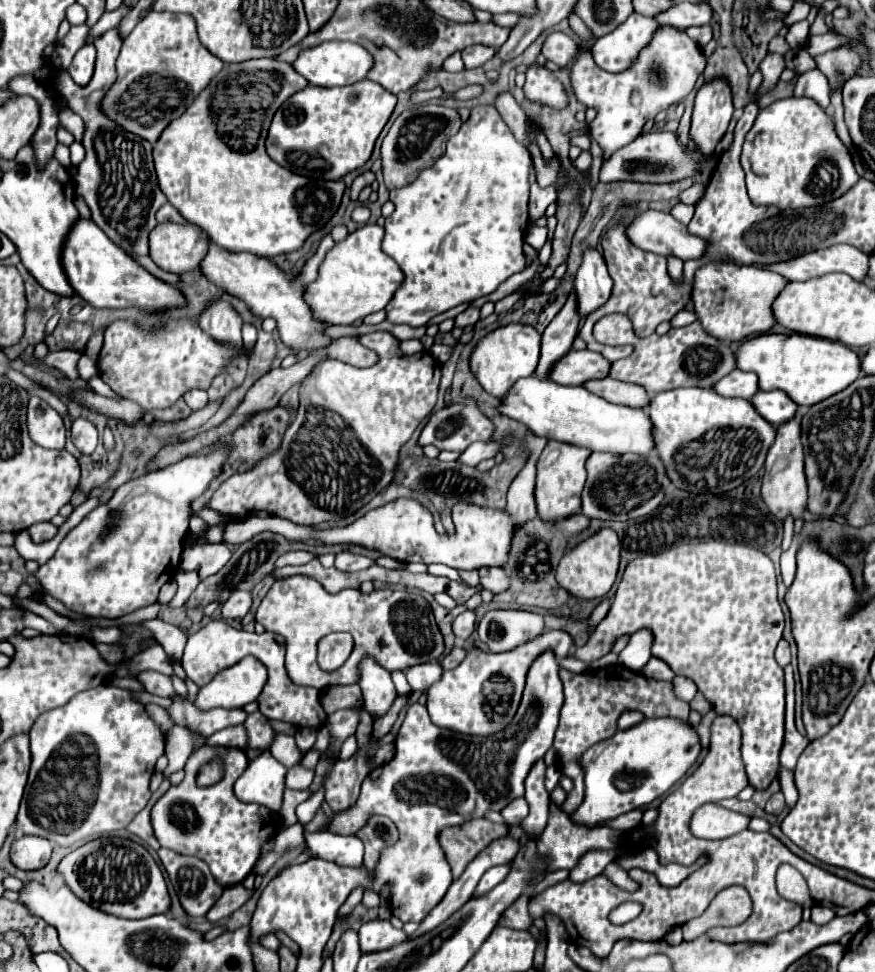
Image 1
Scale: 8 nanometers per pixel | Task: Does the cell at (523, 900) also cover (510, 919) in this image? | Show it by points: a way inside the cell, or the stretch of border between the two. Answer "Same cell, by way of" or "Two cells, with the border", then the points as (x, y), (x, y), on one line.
Same cell, by way of (519, 917)

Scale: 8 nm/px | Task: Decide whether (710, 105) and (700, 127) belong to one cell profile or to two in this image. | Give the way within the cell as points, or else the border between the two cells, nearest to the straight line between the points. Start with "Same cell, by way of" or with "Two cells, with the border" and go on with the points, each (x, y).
Same cell, by way of (705, 113)

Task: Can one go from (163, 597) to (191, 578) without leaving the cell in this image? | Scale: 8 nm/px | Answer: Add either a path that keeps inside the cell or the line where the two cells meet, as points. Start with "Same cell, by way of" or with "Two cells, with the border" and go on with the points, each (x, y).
Two cells, with the border (168, 605), (169, 601), (171, 601), (171, 599), (175, 597), (175, 593), (177, 593), (177, 589), (179, 588), (175, 578)

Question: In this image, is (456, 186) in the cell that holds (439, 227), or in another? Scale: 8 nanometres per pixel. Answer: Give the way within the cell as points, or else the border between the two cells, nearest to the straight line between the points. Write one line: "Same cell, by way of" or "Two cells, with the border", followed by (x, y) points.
Same cell, by way of (452, 207)

